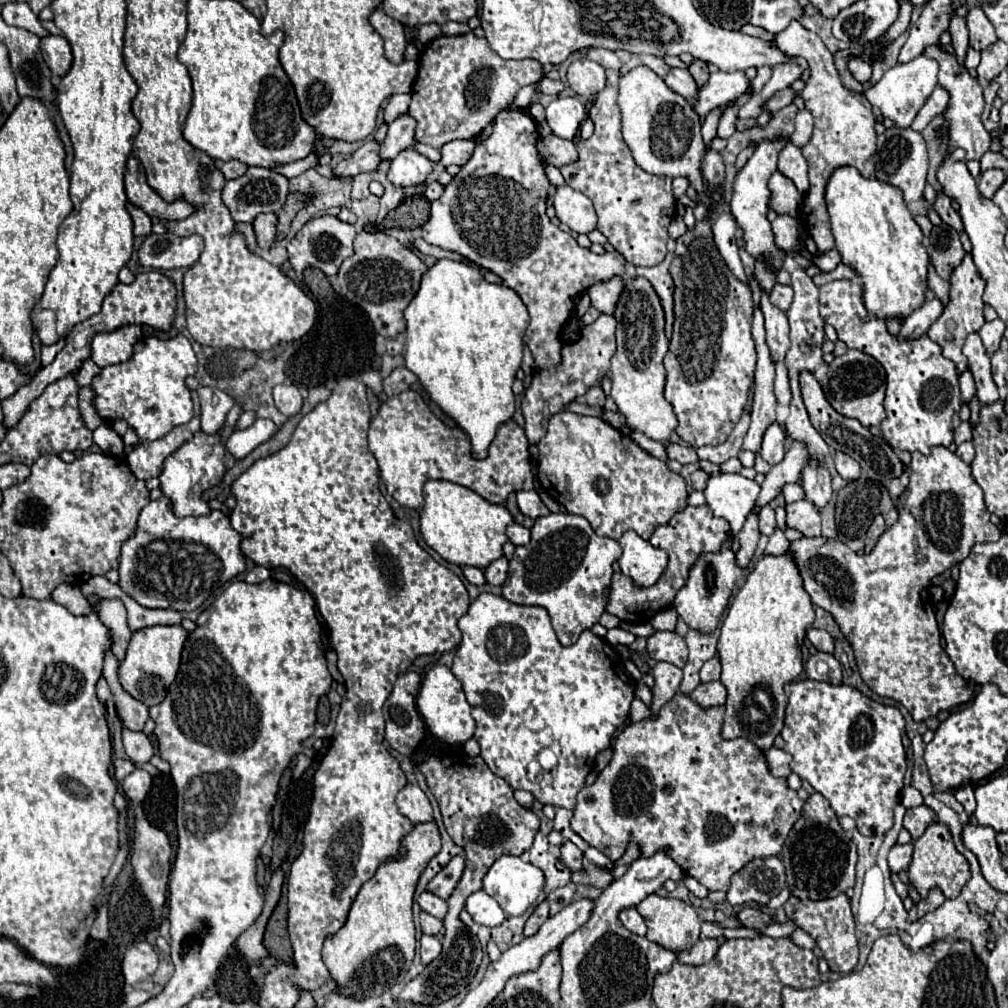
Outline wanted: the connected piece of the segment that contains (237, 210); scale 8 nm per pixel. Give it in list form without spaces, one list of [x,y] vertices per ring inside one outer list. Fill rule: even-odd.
[[[248,167],[248,171],[242,177],[234,181],[226,181],[222,189],[222,201],[228,207],[236,223],[252,223],[258,213],[266,213],[266,211],[278,213],[284,205],[286,195],[288,195],[286,177],[274,173],[272,169],[264,169],[264,167]]]

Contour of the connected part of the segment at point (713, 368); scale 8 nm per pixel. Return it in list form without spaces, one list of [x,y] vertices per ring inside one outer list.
[[[712,215],[696,223],[694,229],[686,231],[676,239],[676,257],[670,265],[670,273],[676,285],[674,291],[674,333],[670,339],[670,351],[664,357],[666,367],[666,401],[672,403],[678,427],[676,433],[690,443],[694,449],[704,445],[720,445],[728,439],[736,427],[742,409],[748,403],[748,389],[754,383],[754,341],[750,335],[752,319],[752,291],[740,279],[730,275],[726,263],[718,255],[714,235],[712,235]]]

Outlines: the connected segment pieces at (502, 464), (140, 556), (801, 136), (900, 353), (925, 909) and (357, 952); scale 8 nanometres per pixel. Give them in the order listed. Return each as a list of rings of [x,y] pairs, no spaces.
[[[410,389],[380,405],[370,423],[368,441],[388,493],[404,507],[422,507],[422,487],[428,479],[444,479],[468,487],[492,505],[504,505],[510,493],[534,489],[528,439],[522,427],[514,421],[504,423],[490,445],[488,457],[484,461],[472,459],[466,435],[458,427],[446,427],[432,415],[422,395]]]
[[[158,499],[150,501],[140,517],[138,529],[130,541],[122,545],[120,555],[120,587],[142,607],[158,607],[158,609],[174,609],[174,611],[194,611],[198,609],[218,587],[230,581],[234,575],[246,569],[244,555],[240,551],[240,535],[230,527],[230,519],[220,511],[210,511],[204,517],[176,517],[168,503]]]
[[[802,109],[798,115],[796,115],[796,131],[790,135],[790,141],[796,145],[796,147],[804,147],[812,137],[812,115]]]
[[[842,279],[820,287],[820,315],[838,333],[848,349],[872,355],[886,371],[886,419],[880,429],[894,449],[930,453],[932,447],[950,447],[954,429],[960,425],[960,387],[956,365],[942,355],[942,347],[928,335],[918,339],[898,339],[888,333],[886,321],[870,317],[862,305],[864,287],[858,281]]]
[[[934,887],[926,899],[922,899],[920,903],[916,903],[916,907],[914,907],[916,917],[920,919],[922,915],[926,915],[926,913],[934,911],[936,907],[940,907],[940,905],[944,903],[944,899],[946,899],[946,897],[944,897],[944,893],[942,893],[938,887]]]
[[[432,821],[414,825],[414,829],[402,839],[398,857],[386,859],[376,869],[374,877],[362,885],[338,935],[326,939],[322,959],[344,995],[378,997],[386,989],[392,989],[408,973],[416,949],[412,897],[422,871],[430,859],[438,855],[438,851],[438,827]]]

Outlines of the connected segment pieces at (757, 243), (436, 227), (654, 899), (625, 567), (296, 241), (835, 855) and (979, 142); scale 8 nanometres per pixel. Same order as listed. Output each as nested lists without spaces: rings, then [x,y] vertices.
[[[764,141],[760,145],[756,145],[754,155],[748,159],[748,163],[744,165],[744,169],[740,173],[736,173],[736,181],[734,181],[734,195],[730,201],[730,209],[732,215],[738,223],[738,227],[744,229],[744,241],[746,241],[746,251],[758,259],[758,257],[770,257],[772,259],[772,267],[776,271],[782,269],[782,251],[776,249],[774,245],[774,235],[770,229],[770,221],[766,219],[768,213],[768,201],[770,201],[770,191],[766,187],[770,175],[776,171],[776,163],[778,163],[778,155],[780,151],[786,147],[786,141]]]
[[[502,111],[498,119],[494,119],[492,135],[474,149],[470,161],[462,165],[452,183],[444,187],[444,195],[438,201],[432,201],[430,219],[422,227],[422,237],[430,245],[442,247],[446,251],[456,251],[468,261],[474,261],[478,267],[496,273],[502,279],[502,285],[516,291],[530,313],[530,325],[526,329],[524,343],[532,351],[536,368],[546,369],[560,359],[560,327],[572,315],[576,297],[596,283],[608,281],[612,277],[624,277],[626,259],[618,251],[596,255],[590,249],[582,249],[572,235],[550,223],[546,215],[546,197],[550,183],[544,175],[544,163],[536,151],[536,141],[538,125],[526,111]]]
[[[648,895],[636,905],[648,927],[648,941],[654,941],[670,951],[690,949],[700,935],[700,919],[692,905],[684,901]]]
[[[626,531],[620,537],[622,557],[618,561],[624,575],[628,575],[636,585],[650,587],[654,585],[668,565],[668,553],[656,549],[650,541],[644,541],[634,531]]]
[[[322,215],[322,217],[314,217],[310,219],[298,233],[296,237],[288,243],[288,257],[290,257],[290,265],[294,271],[304,271],[306,267],[316,267],[320,269],[324,275],[332,277],[338,273],[340,265],[344,259],[348,259],[354,253],[354,237],[356,237],[356,229],[350,223],[340,221],[334,215]]]
[[[818,793],[810,795],[810,799],[804,803],[802,815],[792,827],[780,859],[788,875],[786,883],[792,895],[800,899],[828,899],[846,891],[848,887],[854,887],[858,859],[856,847],[838,825],[838,817],[832,811],[830,803]]]
[[[926,47],[924,53],[940,63],[938,85],[950,93],[950,103],[948,103],[948,109],[944,113],[948,119],[948,135],[950,135],[948,149],[962,147],[966,151],[968,159],[980,159],[990,149],[990,143],[992,143],[990,133],[984,129],[984,125],[980,121],[980,115],[984,109],[980,83],[976,79],[972,79],[964,67],[958,67],[958,61],[954,59],[954,55],[946,55],[940,47]]]

